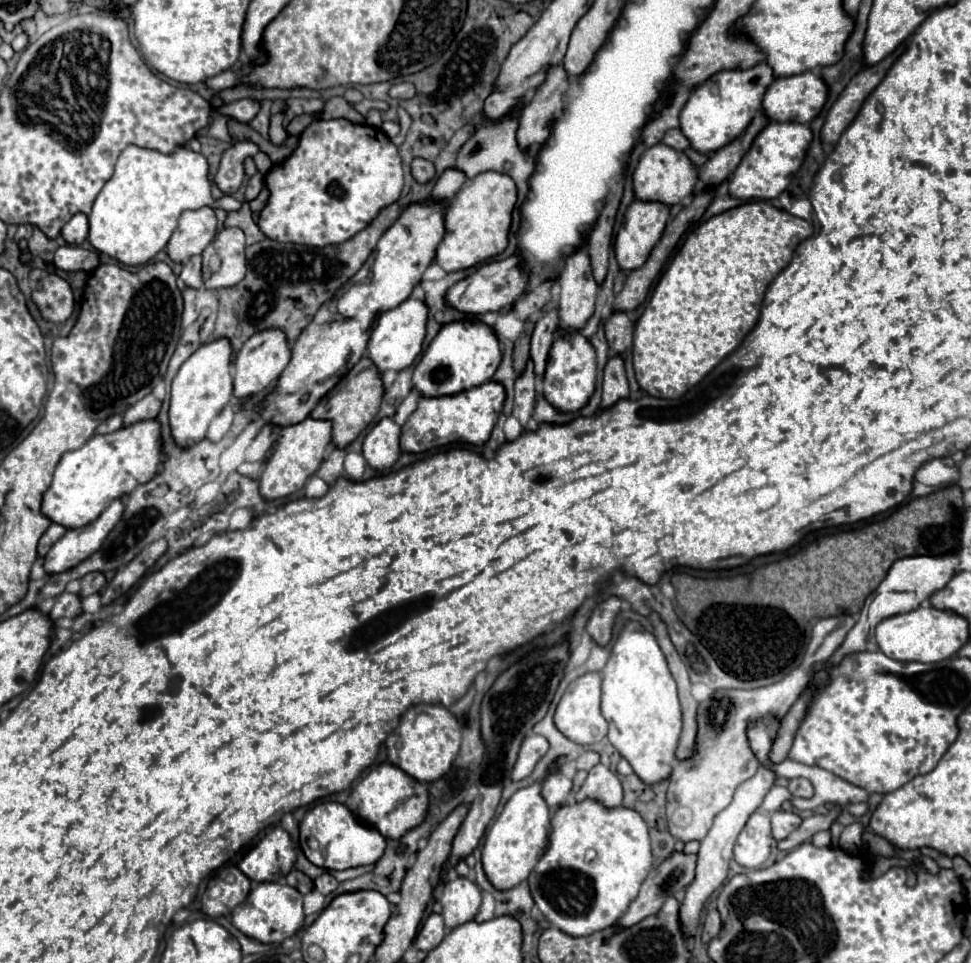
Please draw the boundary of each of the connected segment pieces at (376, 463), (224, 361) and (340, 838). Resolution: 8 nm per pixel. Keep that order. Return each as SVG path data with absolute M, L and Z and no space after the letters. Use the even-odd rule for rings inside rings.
M389 417L381 419L367 433L367 437L363 439L363 457L367 459L367 463L373 469L385 471L385 469L393 467L393 463L401 455L399 435L401 435L401 427Z
M219 337L203 343L179 369L171 385L171 435L179 445L187 445L189 441L201 441L207 433L211 419L227 405L233 395L233 377L231 377L231 341L227 337Z
M325 801L313 805L299 823L299 847L313 865L323 869L351 869L375 865L385 851L385 837L371 827L365 827L341 803Z

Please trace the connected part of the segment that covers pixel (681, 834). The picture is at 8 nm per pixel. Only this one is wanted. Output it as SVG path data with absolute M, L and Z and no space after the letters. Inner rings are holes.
M839 615L839 617L827 617L819 619L813 627L813 639L807 647L803 663L791 671L783 681L759 687L753 691L743 689L731 689L731 691L715 691L709 699L699 703L697 711L697 755L689 761L675 761L673 775L669 779L669 791L667 791L667 823L669 833L683 841L703 841L709 833L713 819L717 813L721 813L733 799L733 791L747 779L751 779L757 769L759 761L753 755L753 751L747 745L745 739L745 725L749 719L761 719L763 715L771 713L777 717L783 717L791 705L801 695L813 663L829 659L845 641L847 633L855 625L853 615Z

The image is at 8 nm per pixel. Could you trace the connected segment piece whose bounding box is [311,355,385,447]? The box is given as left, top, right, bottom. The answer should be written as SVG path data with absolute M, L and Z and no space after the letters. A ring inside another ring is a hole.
M365 355L343 379L315 405L311 417L315 419L329 419L333 423L333 443L337 447L347 447L357 435L375 419L381 399L383 399L383 379L375 363Z

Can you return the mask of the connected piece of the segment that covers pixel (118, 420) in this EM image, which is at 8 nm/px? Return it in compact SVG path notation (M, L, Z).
M111 415L109 419L105 419L105 421L97 427L97 433L113 433L113 431L117 431L121 425L123 425L123 417L121 417L121 415Z

